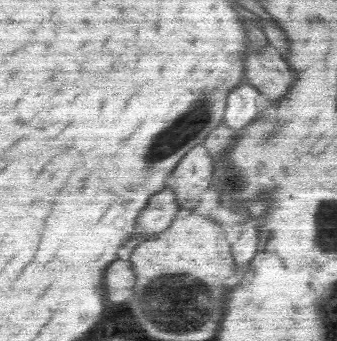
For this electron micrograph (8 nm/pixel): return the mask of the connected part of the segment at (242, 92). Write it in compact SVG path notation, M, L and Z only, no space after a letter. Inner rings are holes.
M248 82L240 84L238 88L228 94L226 112L224 112L224 124L233 129L241 129L250 124L258 114L262 104L262 94Z

